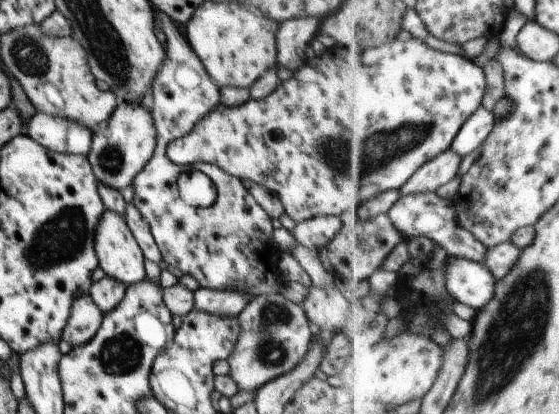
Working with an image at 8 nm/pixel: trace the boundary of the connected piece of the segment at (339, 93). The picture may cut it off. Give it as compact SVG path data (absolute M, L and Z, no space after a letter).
M418 38L407 41L394 40L386 45L364 51L353 51L342 46L338 47L338 45L331 47L332 49L326 48L320 57L307 59L306 63L293 73L291 79L283 81L266 98L259 100L252 98L234 107L218 104L197 123L197 126L194 126L190 133L167 145L168 159L181 166L192 166L197 163L212 164L239 180L247 179L262 184L280 198L284 213L288 214L296 224L314 216L340 217L344 213L360 213L361 207L370 196L379 196L390 190L401 190L418 170L452 148L465 123L483 106L485 95L489 90L489 76L484 67L476 65L474 60L465 55L446 53L428 47L423 40Z

